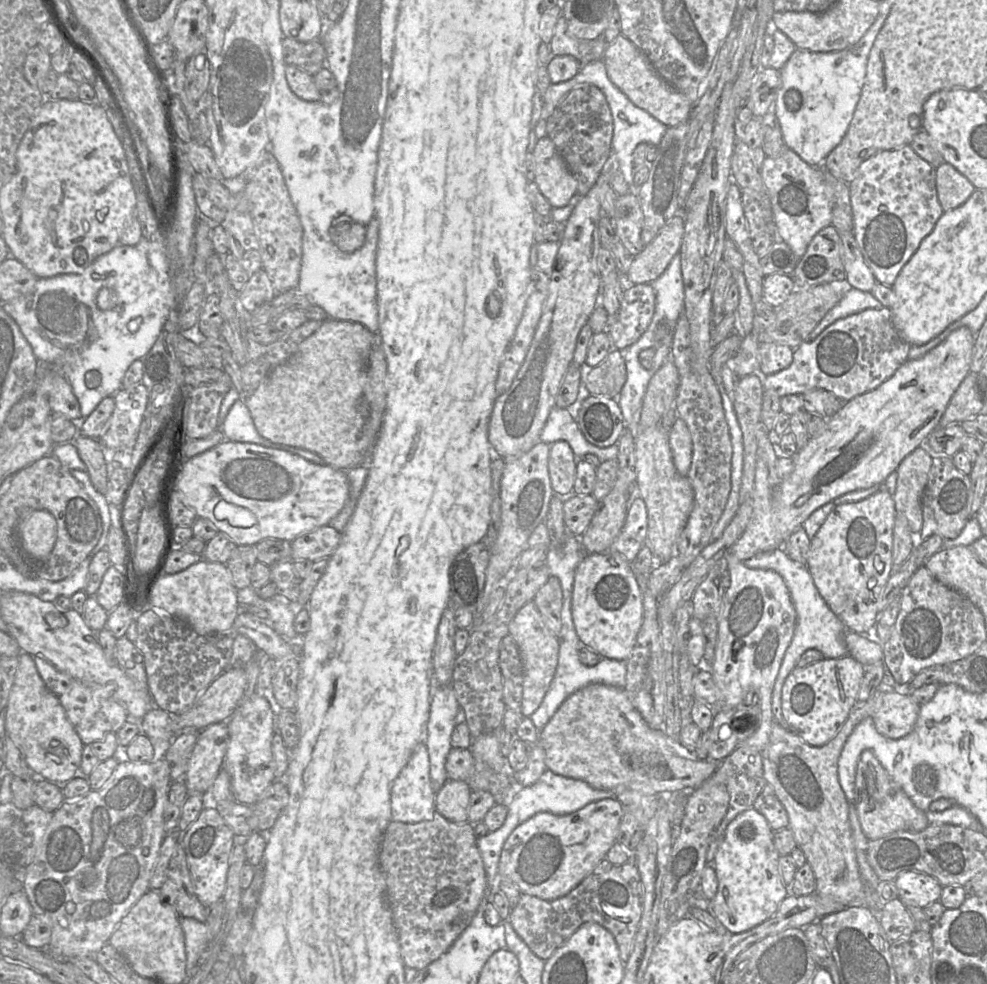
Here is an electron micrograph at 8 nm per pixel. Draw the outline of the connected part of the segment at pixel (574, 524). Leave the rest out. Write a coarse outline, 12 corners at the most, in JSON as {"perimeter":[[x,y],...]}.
{"perimeter":[[591,494],[563,501],[567,532],[581,537],[600,502]]}

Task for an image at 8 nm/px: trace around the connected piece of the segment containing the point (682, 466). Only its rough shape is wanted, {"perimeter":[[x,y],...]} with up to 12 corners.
{"perimeter":[[680,417],[669,431],[677,472],[686,477],[692,462],[692,439]]}

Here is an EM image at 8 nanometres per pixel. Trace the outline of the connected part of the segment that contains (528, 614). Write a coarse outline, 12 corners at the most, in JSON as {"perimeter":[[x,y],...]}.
{"perimeter":[[533,600],[508,631],[523,662],[521,712],[530,717],[554,678],[560,640]]}

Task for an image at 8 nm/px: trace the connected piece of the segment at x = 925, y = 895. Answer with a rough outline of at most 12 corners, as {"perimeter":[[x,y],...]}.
{"perimeter":[[900,873],[893,885],[904,905],[939,901],[943,887],[932,876]]}

